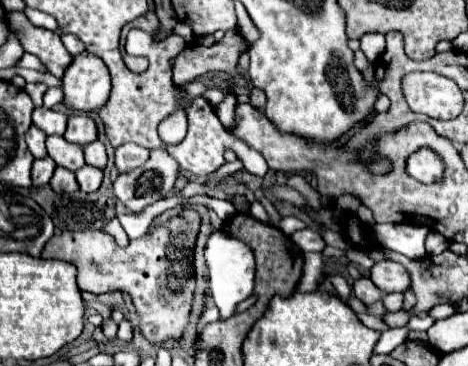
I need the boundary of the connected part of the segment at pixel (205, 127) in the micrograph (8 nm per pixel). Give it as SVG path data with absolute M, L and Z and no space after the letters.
M197 98L197 100L193 100L193 102L187 102L185 110L187 110L187 116L189 116L189 132L187 132L187 136L185 136L185 140L183 140L181 144L177 144L177 146L167 146L169 154L179 162L181 170L187 170L187 172L191 172L191 174L195 174L195 176L211 174L211 172L215 172L217 168L221 168L221 166L225 164L223 152L225 152L227 148L231 148L231 150L237 154L237 158L243 162L243 166L245 166L247 172L251 172L251 174L255 174L255 176L259 176L259 178L263 178L263 176L266 175L269 166L267 166L265 158L263 158L255 148L251 148L249 144L245 144L241 138L237 138L237 136L233 136L231 132L227 132L227 130L223 128L223 124L219 122L219 118L217 118L213 106L211 106L207 100Z

